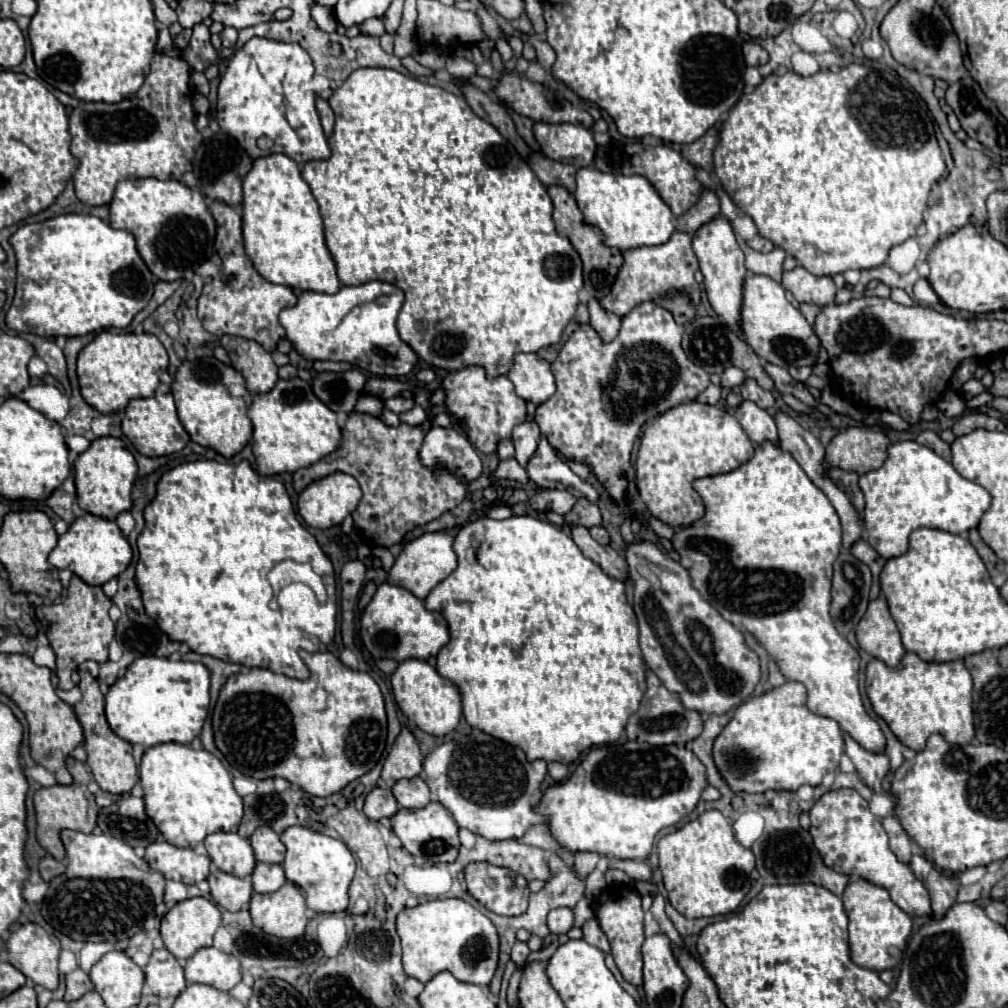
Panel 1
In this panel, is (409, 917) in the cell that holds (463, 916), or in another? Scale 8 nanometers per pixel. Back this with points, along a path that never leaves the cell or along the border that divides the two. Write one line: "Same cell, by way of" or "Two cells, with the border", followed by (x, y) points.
Same cell, by way of (436, 915)

